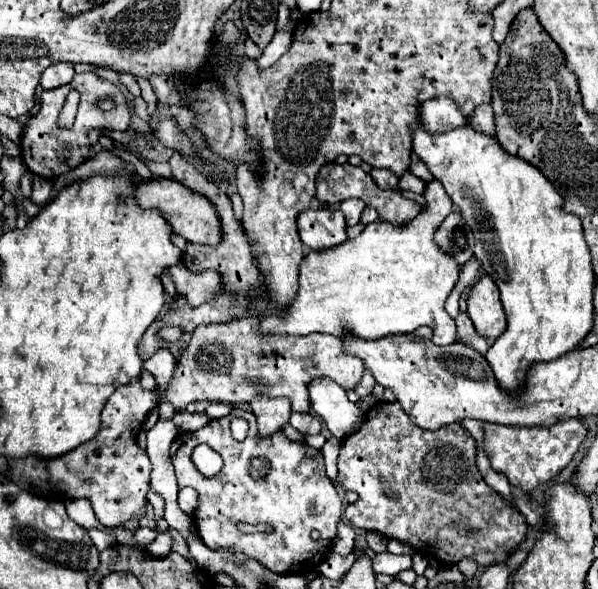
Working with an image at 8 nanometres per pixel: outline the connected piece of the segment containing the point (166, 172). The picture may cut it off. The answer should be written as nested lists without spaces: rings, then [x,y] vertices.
[[[136,153],[135,155],[146,164],[146,166],[152,172],[153,178],[171,178],[171,167],[169,162],[151,162],[145,160],[141,153]]]

